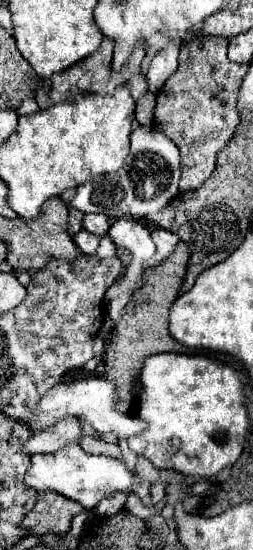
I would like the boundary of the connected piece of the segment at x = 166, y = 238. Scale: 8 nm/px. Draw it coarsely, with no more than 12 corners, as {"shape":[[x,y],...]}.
{"shape":[[163,228],[151,232],[157,254],[145,268],[157,266],[175,250],[179,238]]}

